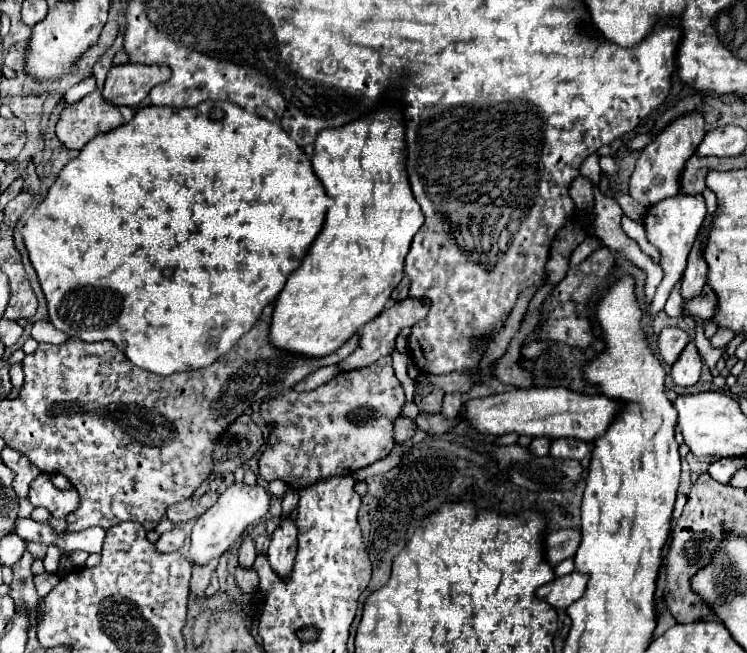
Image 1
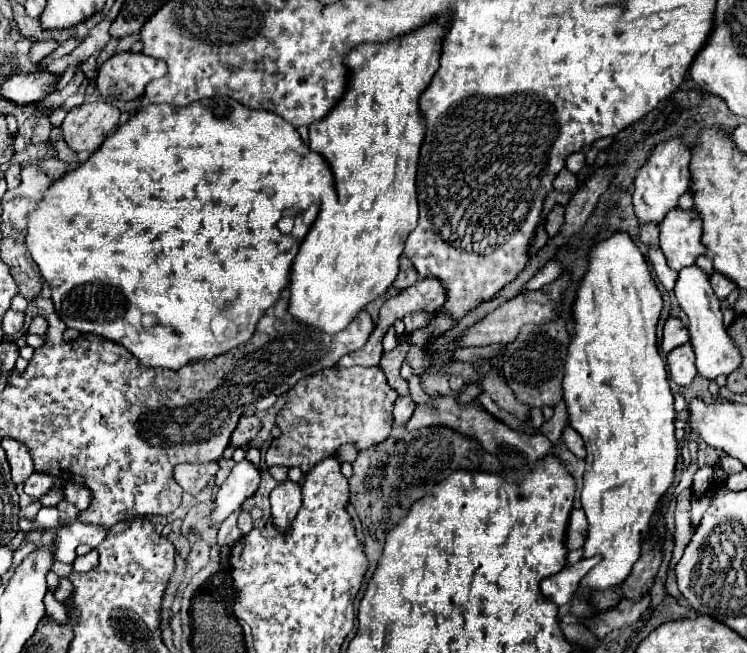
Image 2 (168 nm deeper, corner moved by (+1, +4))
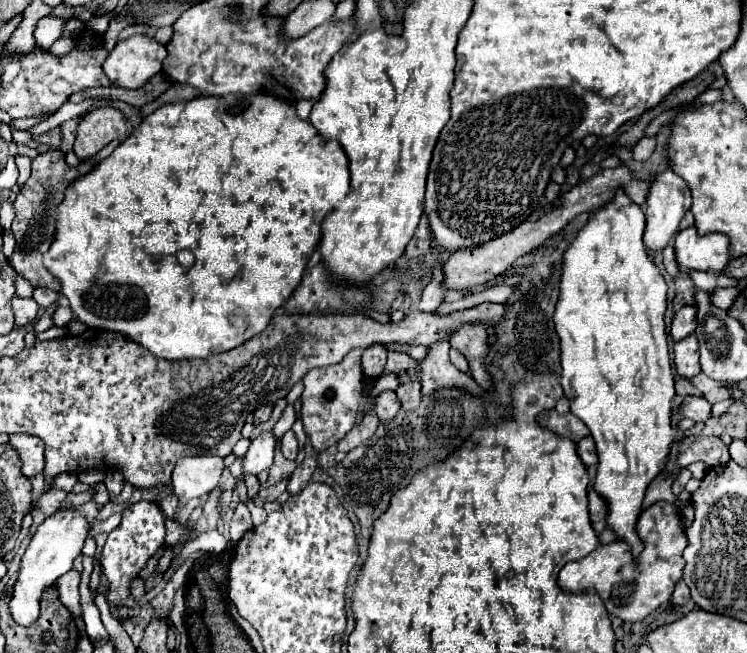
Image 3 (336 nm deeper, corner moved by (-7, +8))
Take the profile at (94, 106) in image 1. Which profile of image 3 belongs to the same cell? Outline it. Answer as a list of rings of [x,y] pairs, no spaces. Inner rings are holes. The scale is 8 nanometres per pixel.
[[[97,108],[79,120],[73,152],[79,160],[87,160],[111,140],[125,138],[125,130],[125,116],[119,110]]]

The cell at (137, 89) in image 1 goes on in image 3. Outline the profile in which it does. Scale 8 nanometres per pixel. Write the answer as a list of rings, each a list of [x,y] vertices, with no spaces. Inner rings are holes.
[[[131,36],[117,42],[103,62],[103,72],[113,86],[141,88],[153,74],[161,72],[167,56],[163,44],[149,36]]]

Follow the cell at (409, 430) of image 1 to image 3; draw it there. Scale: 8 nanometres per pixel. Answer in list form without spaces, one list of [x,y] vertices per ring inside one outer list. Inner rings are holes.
[[[411,380],[411,382],[401,384],[395,392],[397,392],[397,398],[401,400],[401,406],[405,410],[413,410],[421,402],[421,384],[417,380]]]

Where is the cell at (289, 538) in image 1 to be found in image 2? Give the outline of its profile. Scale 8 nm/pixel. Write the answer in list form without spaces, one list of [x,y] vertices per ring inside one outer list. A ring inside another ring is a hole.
[[[285,480],[271,492],[271,524],[279,528],[281,534],[291,530],[291,522],[301,506],[301,486]]]

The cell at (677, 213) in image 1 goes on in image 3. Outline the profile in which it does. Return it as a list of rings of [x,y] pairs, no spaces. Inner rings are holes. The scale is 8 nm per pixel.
[[[693,226],[677,232],[675,254],[681,268],[703,272],[723,272],[731,260],[727,235],[715,232],[699,236]]]

